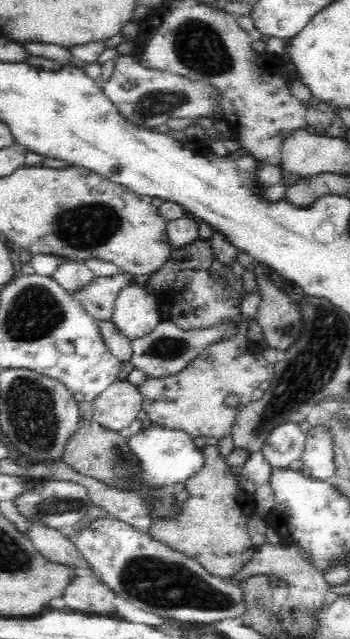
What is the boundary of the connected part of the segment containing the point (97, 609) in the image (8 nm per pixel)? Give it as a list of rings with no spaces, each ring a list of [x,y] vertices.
[[[75,575],[64,588],[62,598],[70,611],[114,616],[114,595],[115,591],[97,577]]]

